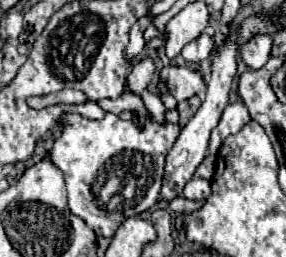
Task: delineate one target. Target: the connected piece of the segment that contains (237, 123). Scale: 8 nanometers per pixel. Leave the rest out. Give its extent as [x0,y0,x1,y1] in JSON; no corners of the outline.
[209,102,251,154]

